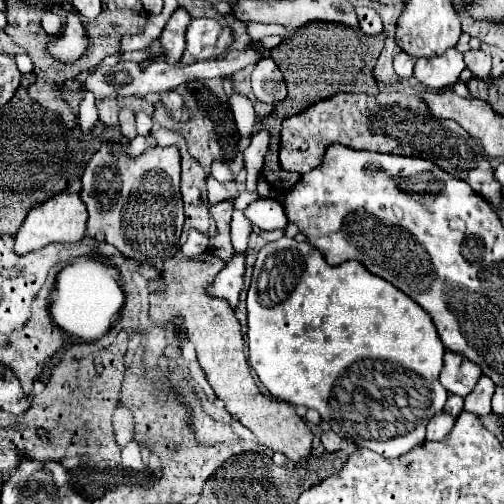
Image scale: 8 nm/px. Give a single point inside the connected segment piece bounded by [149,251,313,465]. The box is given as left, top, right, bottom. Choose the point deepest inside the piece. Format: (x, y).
(211, 326)

